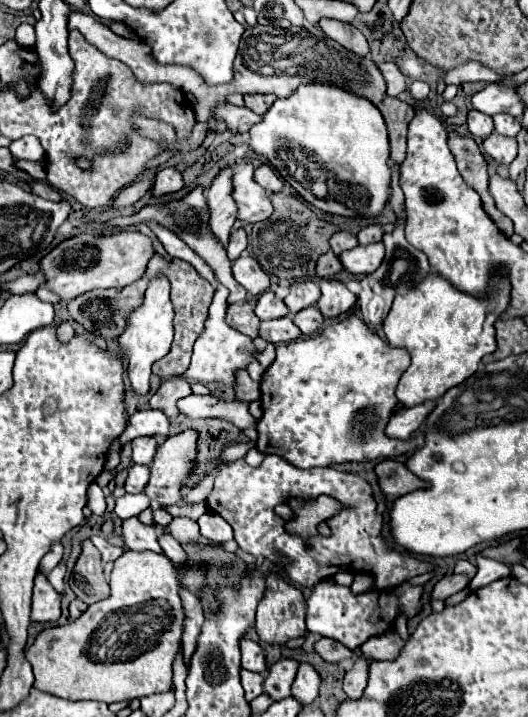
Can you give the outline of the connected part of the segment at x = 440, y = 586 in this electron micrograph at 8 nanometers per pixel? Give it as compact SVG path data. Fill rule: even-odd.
M463 575L443 577L441 581L437 581L437 583L435 583L435 587L433 587L433 591L431 591L431 601L435 601L435 599L445 601L445 599L447 599L447 597L451 597L453 593L461 591L463 587L467 587L467 583L469 583L469 579L467 579L467 577L463 577Z

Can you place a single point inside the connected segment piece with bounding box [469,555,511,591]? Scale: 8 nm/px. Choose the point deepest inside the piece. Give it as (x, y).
(489, 570)

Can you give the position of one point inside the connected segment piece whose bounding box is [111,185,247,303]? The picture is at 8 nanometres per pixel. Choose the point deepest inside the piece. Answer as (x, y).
(188, 218)

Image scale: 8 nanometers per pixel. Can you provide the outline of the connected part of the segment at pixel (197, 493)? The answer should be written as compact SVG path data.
M209 477L209 479L205 479L205 481L201 481L193 491L189 491L187 495L185 495L185 499L183 499L183 503L195 503L195 501L203 501L203 499L207 499L207 495L211 493L211 489L213 489L213 477Z

